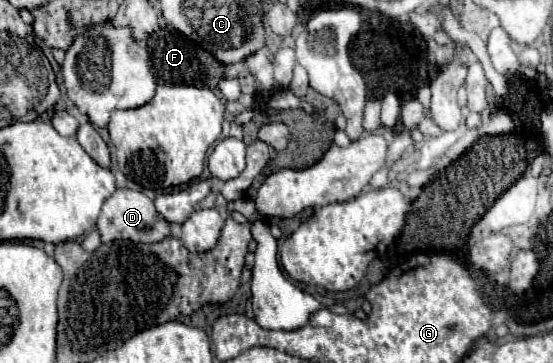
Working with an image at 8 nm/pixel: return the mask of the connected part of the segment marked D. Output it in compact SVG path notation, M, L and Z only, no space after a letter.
M118 189L110 199L104 201L102 215L96 223L102 243L112 243L116 239L130 239L134 243L156 243L170 235L170 225L158 217L154 203L140 191Z

